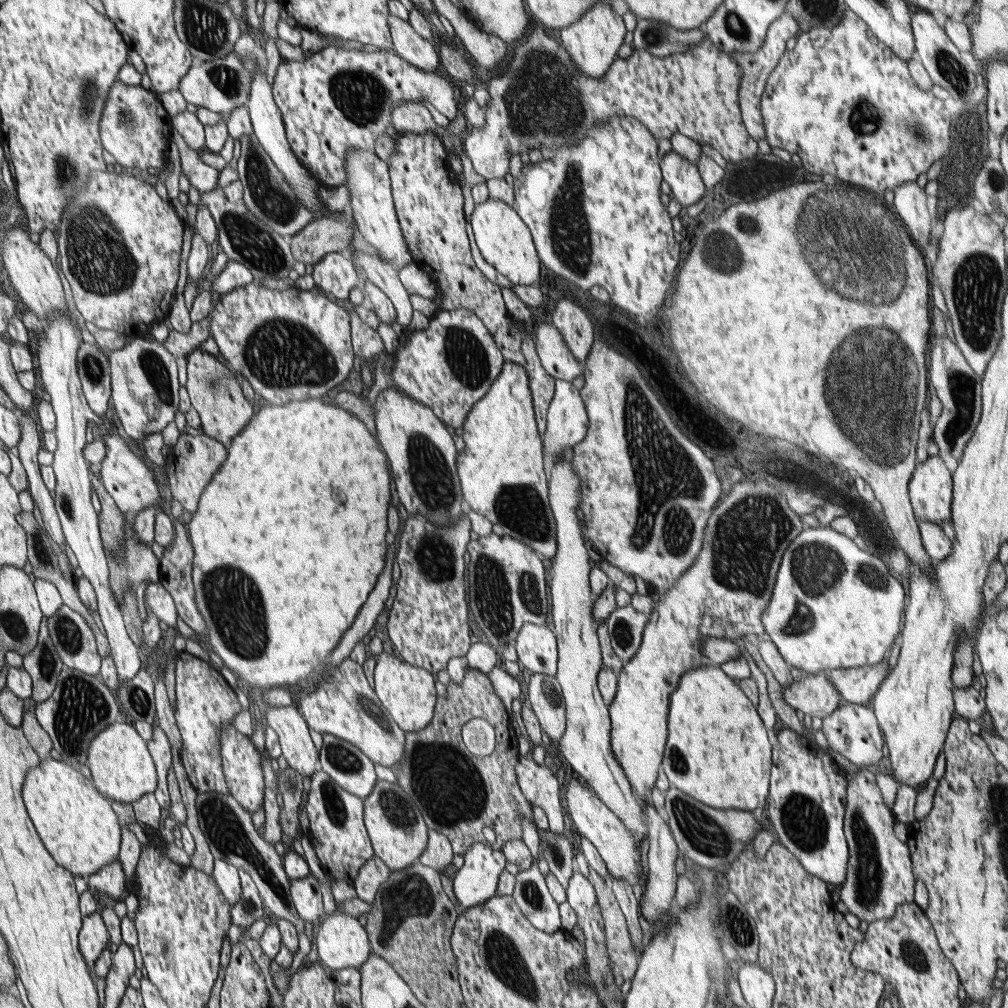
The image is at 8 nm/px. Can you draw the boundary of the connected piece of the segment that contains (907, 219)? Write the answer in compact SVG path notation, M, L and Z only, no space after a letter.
M905 182L893 190L893 208L899 220L903 222L903 228L911 236L911 244L915 244L919 250L923 250L929 242L929 226L931 216L925 206L925 194L921 188L915 186L915 182Z

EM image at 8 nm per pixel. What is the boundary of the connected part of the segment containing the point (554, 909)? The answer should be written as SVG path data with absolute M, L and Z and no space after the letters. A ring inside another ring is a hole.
M537 864L515 874L513 900L533 928L543 934L553 934L561 928L559 904L551 900L545 886L545 876L537 870Z

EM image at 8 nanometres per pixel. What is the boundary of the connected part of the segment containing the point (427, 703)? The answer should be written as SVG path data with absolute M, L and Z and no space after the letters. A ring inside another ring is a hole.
M377 654L375 656L375 670L373 670L373 688L381 698L381 704L389 708L389 716L403 728L403 730L421 730L425 728L435 714L435 690L433 690L433 676L417 666L411 666L403 660L393 658L391 654Z

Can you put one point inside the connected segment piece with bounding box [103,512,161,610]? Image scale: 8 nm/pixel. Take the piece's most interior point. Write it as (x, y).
(132, 562)

